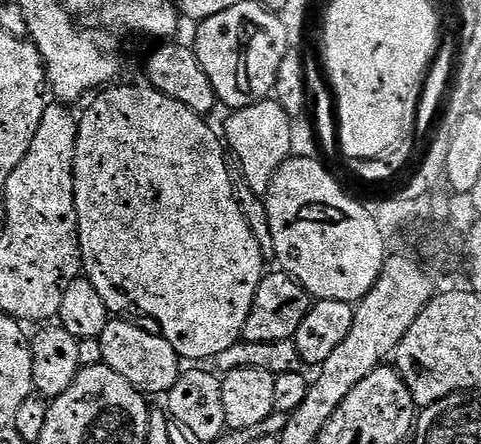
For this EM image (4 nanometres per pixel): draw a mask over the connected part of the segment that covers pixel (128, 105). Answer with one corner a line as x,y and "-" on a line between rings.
109,85
100,93
92,96
93,104
86,109
85,112
80,112
77,120
77,144
75,145
75,165
73,166
73,192
75,193
75,213
77,214
77,232
79,233
79,245
81,246
81,266
83,268
84,278
91,281
91,285
95,285
95,290
99,293
99,297
103,297
103,305
107,305
107,309
114,316
121,317
125,311
142,311
145,315
150,315
159,328
160,334
164,335
167,341
171,341
171,345
175,349
175,353
181,356
182,360
189,359
209,359
216,360
219,353
223,353
223,349
231,349
231,345
242,342
241,334
243,333
243,325
247,325
247,317
251,313
251,305
255,301
255,293
261,284
261,276
266,274
267,263
266,255
259,249
259,241
255,241
255,233
251,233
251,225
247,225
247,220
243,218
243,213
239,209
239,205
235,201
235,193
233,192
234,176
229,175
229,163
227,158
227,147
223,142
222,136
217,135
208,127
206,120
202,116
197,115
191,109
187,109
187,105
183,105
179,101
175,101
171,97
167,97
161,91
151,85
145,87
117,87
118,85

